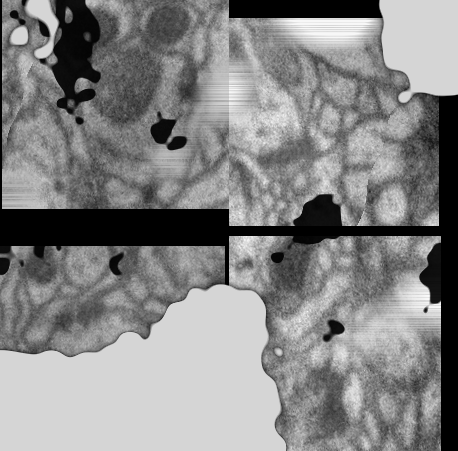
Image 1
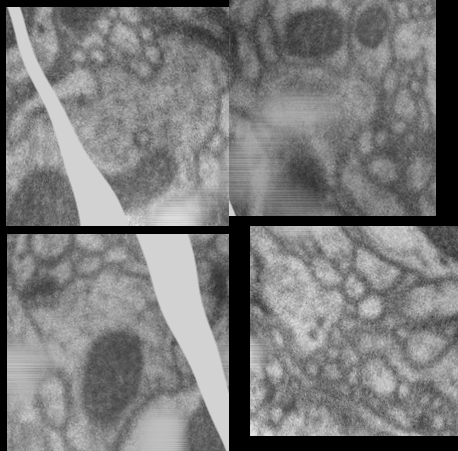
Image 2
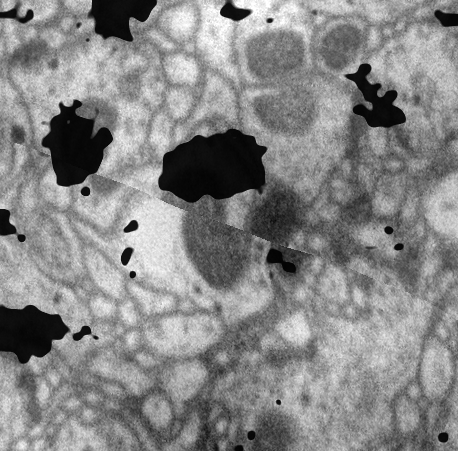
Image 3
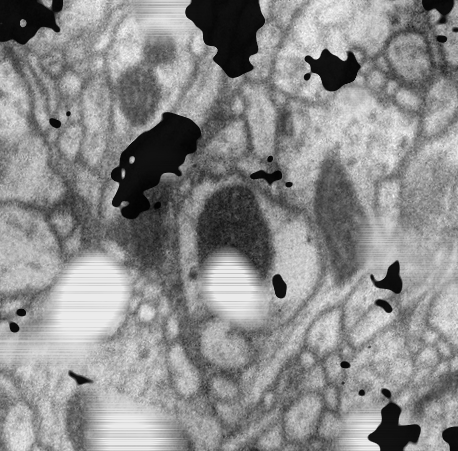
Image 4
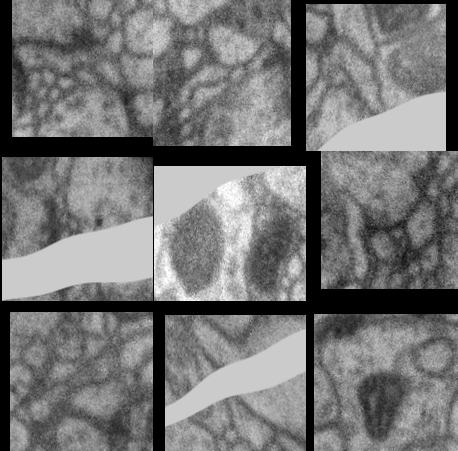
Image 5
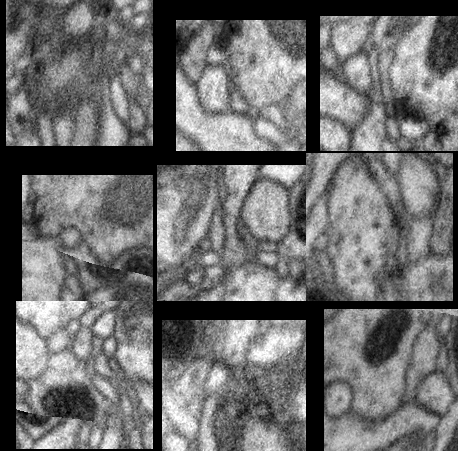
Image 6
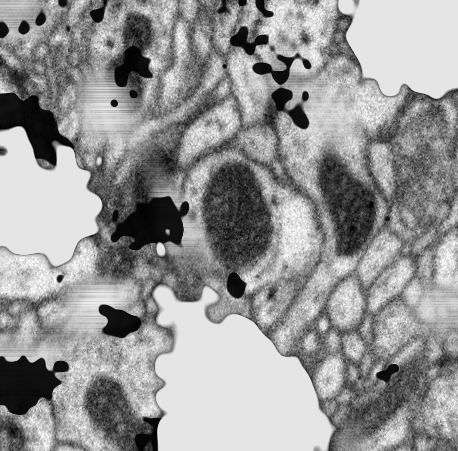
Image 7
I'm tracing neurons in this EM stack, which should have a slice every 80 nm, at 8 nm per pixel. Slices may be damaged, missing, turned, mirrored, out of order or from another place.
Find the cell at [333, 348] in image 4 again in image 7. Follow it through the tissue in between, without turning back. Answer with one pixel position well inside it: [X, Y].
[348, 303]

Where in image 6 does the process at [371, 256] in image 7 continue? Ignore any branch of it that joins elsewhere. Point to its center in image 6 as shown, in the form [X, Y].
[348, 39]

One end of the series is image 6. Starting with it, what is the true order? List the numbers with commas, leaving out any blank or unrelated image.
6, 1, 5, 3, 2, 4, 7

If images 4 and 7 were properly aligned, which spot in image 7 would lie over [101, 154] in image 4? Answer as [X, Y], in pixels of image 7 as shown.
[96, 148]

